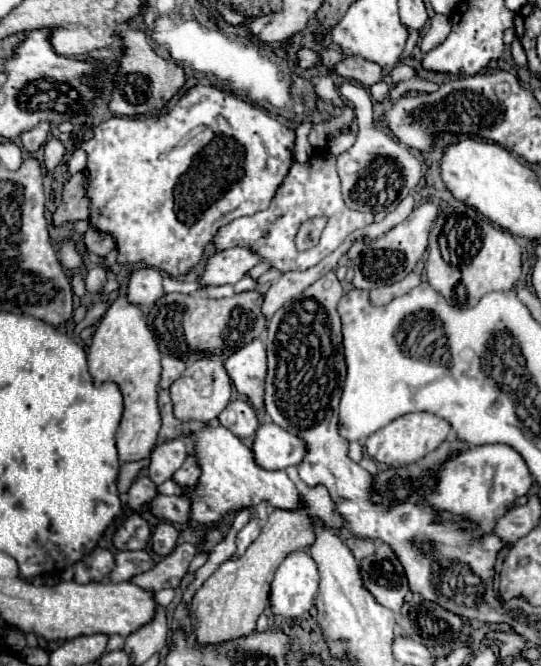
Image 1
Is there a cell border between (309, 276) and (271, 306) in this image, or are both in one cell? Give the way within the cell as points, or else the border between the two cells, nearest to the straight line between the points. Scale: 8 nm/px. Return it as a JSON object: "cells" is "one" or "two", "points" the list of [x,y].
{"cells":"one","points":[[290,290]]}

